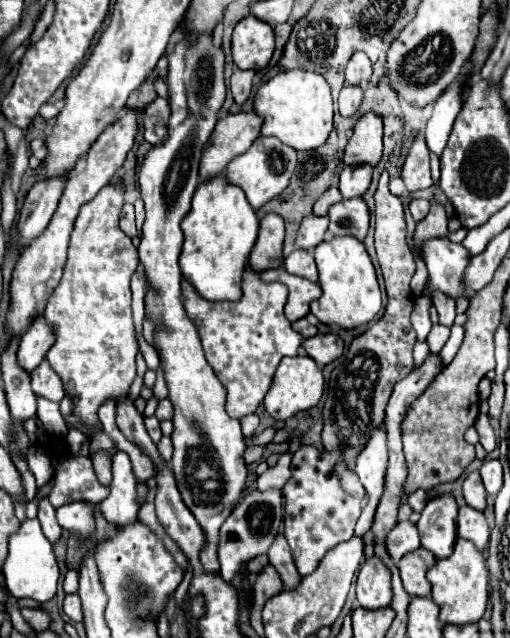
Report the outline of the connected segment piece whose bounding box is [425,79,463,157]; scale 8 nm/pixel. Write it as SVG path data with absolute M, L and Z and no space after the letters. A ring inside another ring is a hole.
M463 79L455 87L447 89L433 103L433 115L425 129L425 143L427 143L427 149L431 153L435 153L437 157L441 157L441 153L447 145L453 121L455 121L457 113L461 111L461 99L463 99Z

